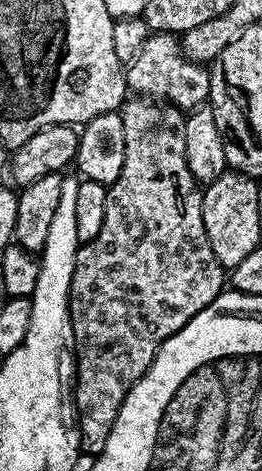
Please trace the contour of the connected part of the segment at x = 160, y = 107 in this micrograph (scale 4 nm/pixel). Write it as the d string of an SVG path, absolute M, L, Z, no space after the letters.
M154 99L134 100L138 101L127 100L120 110L124 125L124 163L119 178L106 190L104 227L100 227L96 239L79 244L76 271L72 271L70 322L76 362L72 405L76 413L78 409L76 437L81 452L83 449L91 455L104 451L128 391L146 374L158 348L224 292L224 270L216 255L212 255L204 231L203 190L192 171L188 171L188 159L184 159L186 117L183 110Z

